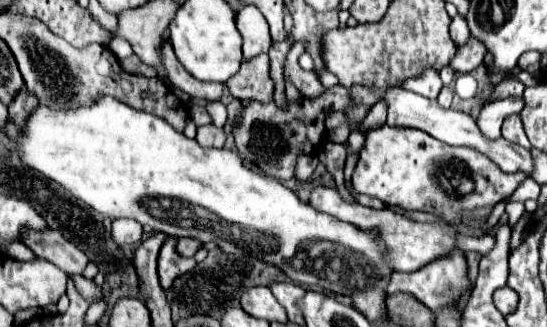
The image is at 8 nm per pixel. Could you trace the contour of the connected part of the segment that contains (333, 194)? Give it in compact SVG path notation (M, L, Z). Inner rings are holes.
M317 186L311 192L309 204L325 214L331 214L335 220L347 222L357 226L359 230L377 230L379 242L383 242L385 246L385 262L391 266L391 270L395 272L415 272L421 266L425 266L427 262L439 258L441 254L447 254L455 248L453 242L453 234L455 228L451 224L421 224L421 222L413 222L403 214L391 212L389 208L365 208L357 202L347 202L339 190L331 188L331 186Z

